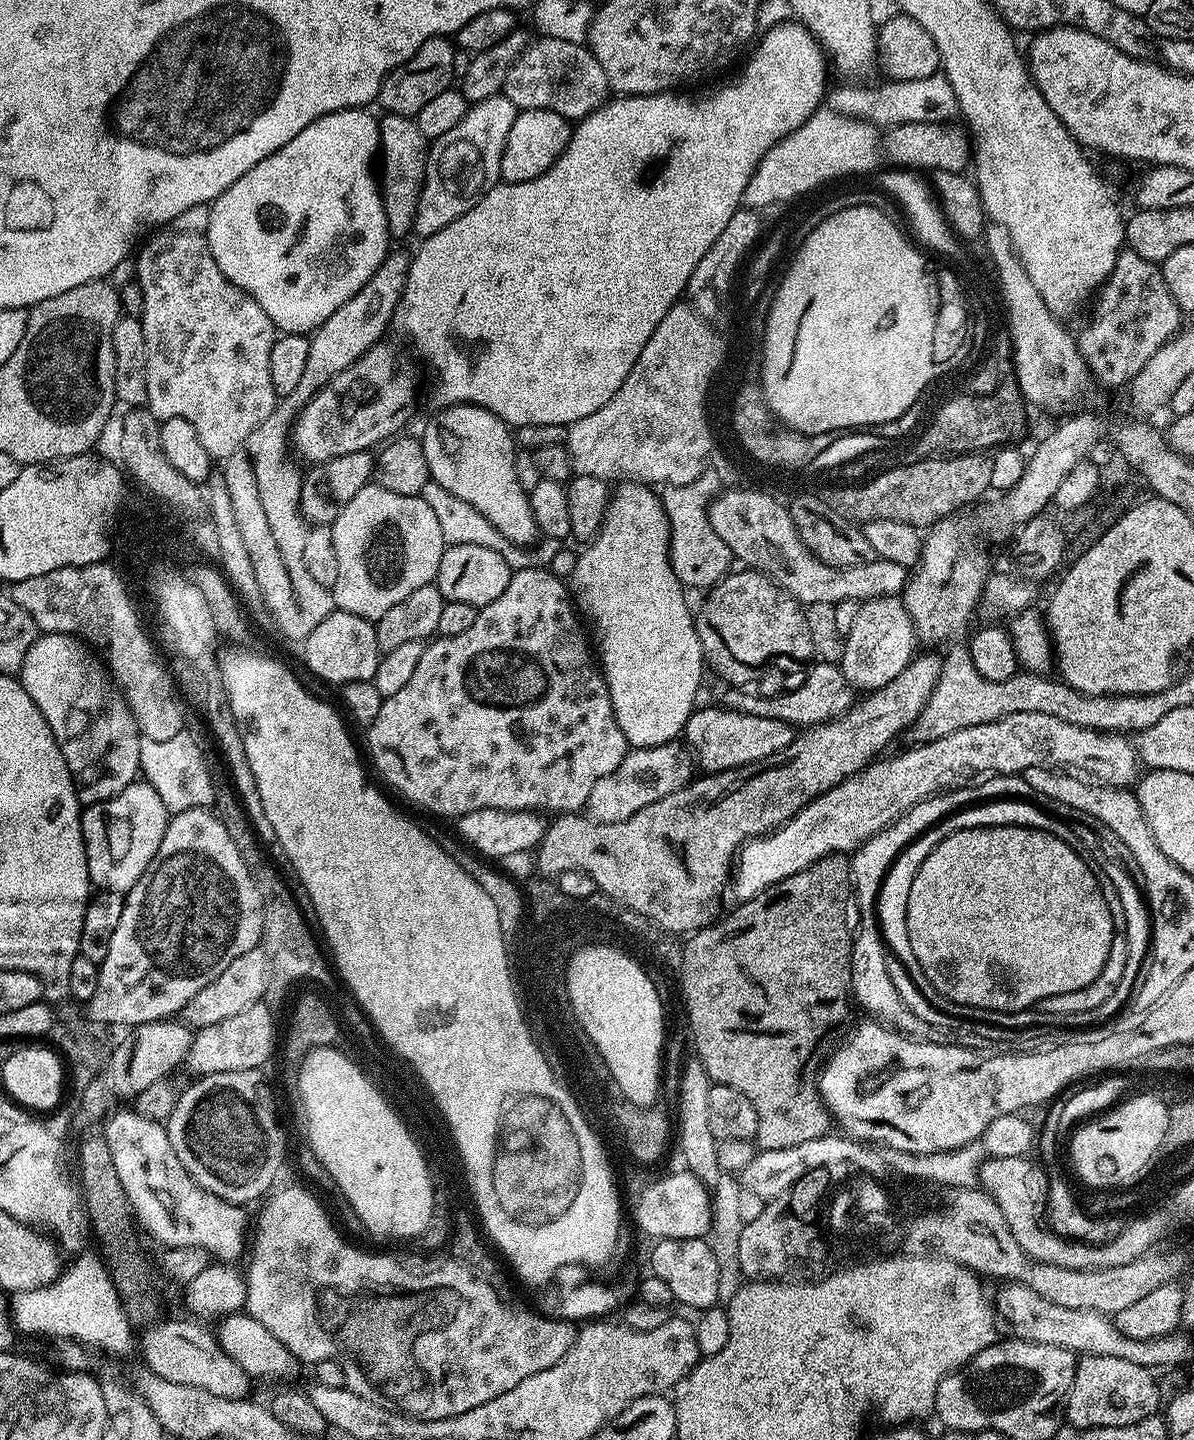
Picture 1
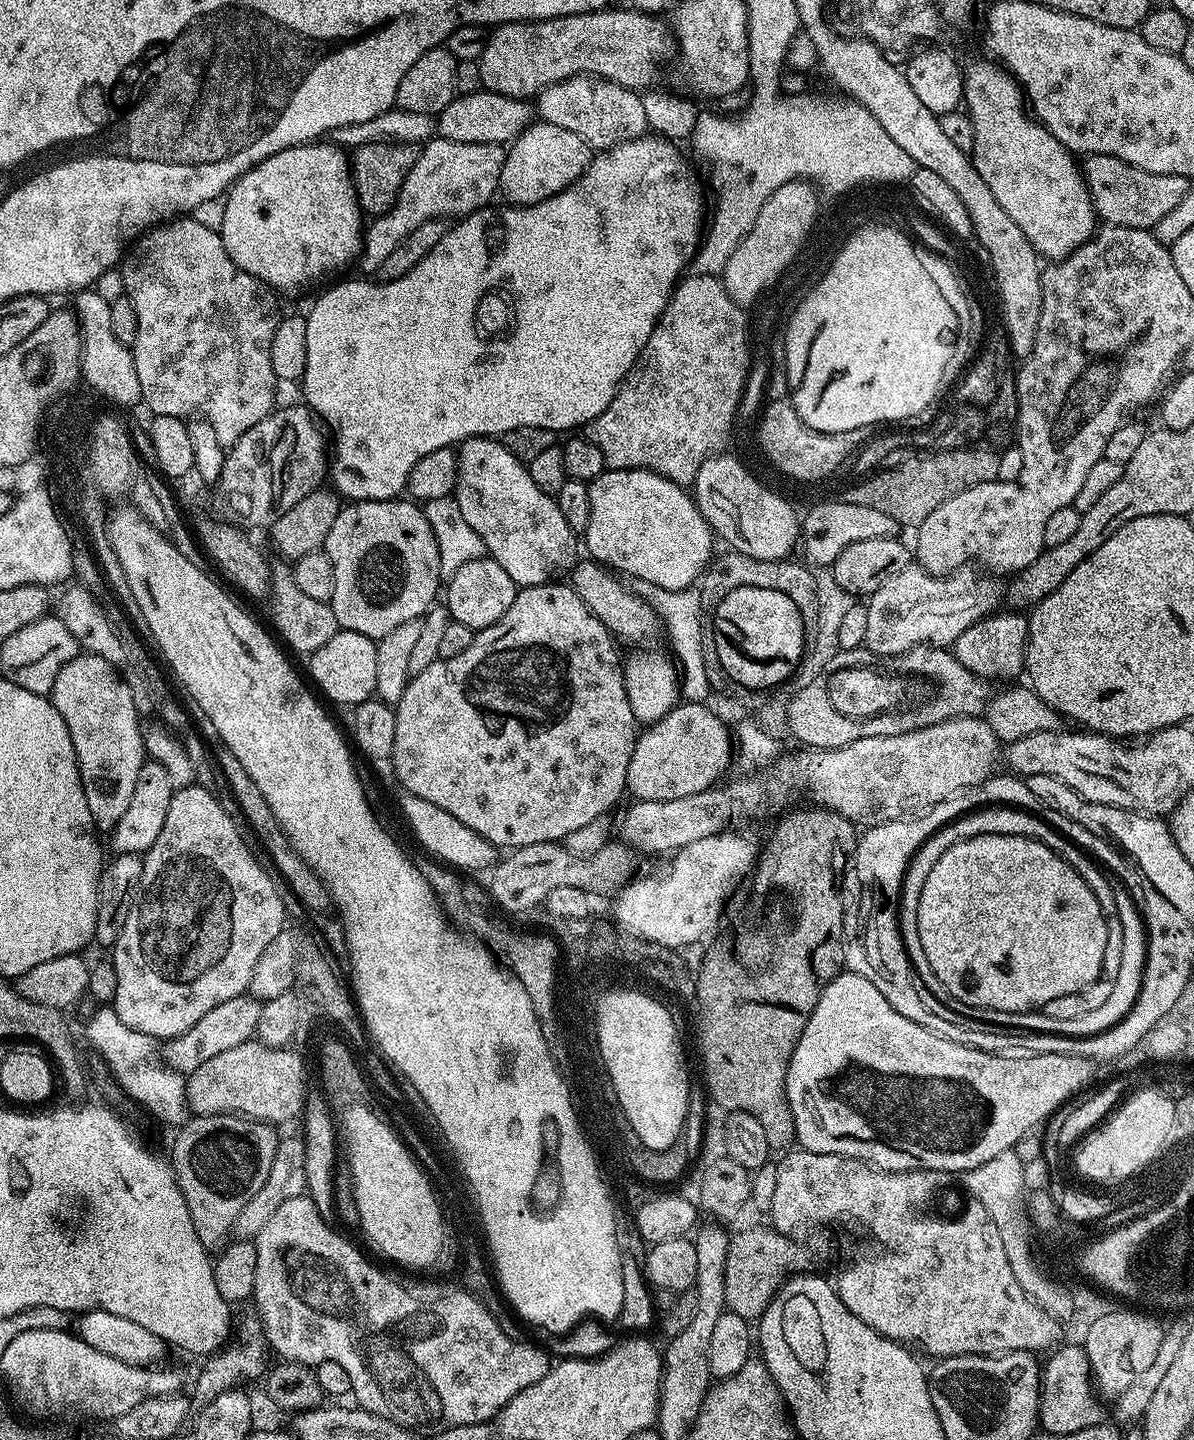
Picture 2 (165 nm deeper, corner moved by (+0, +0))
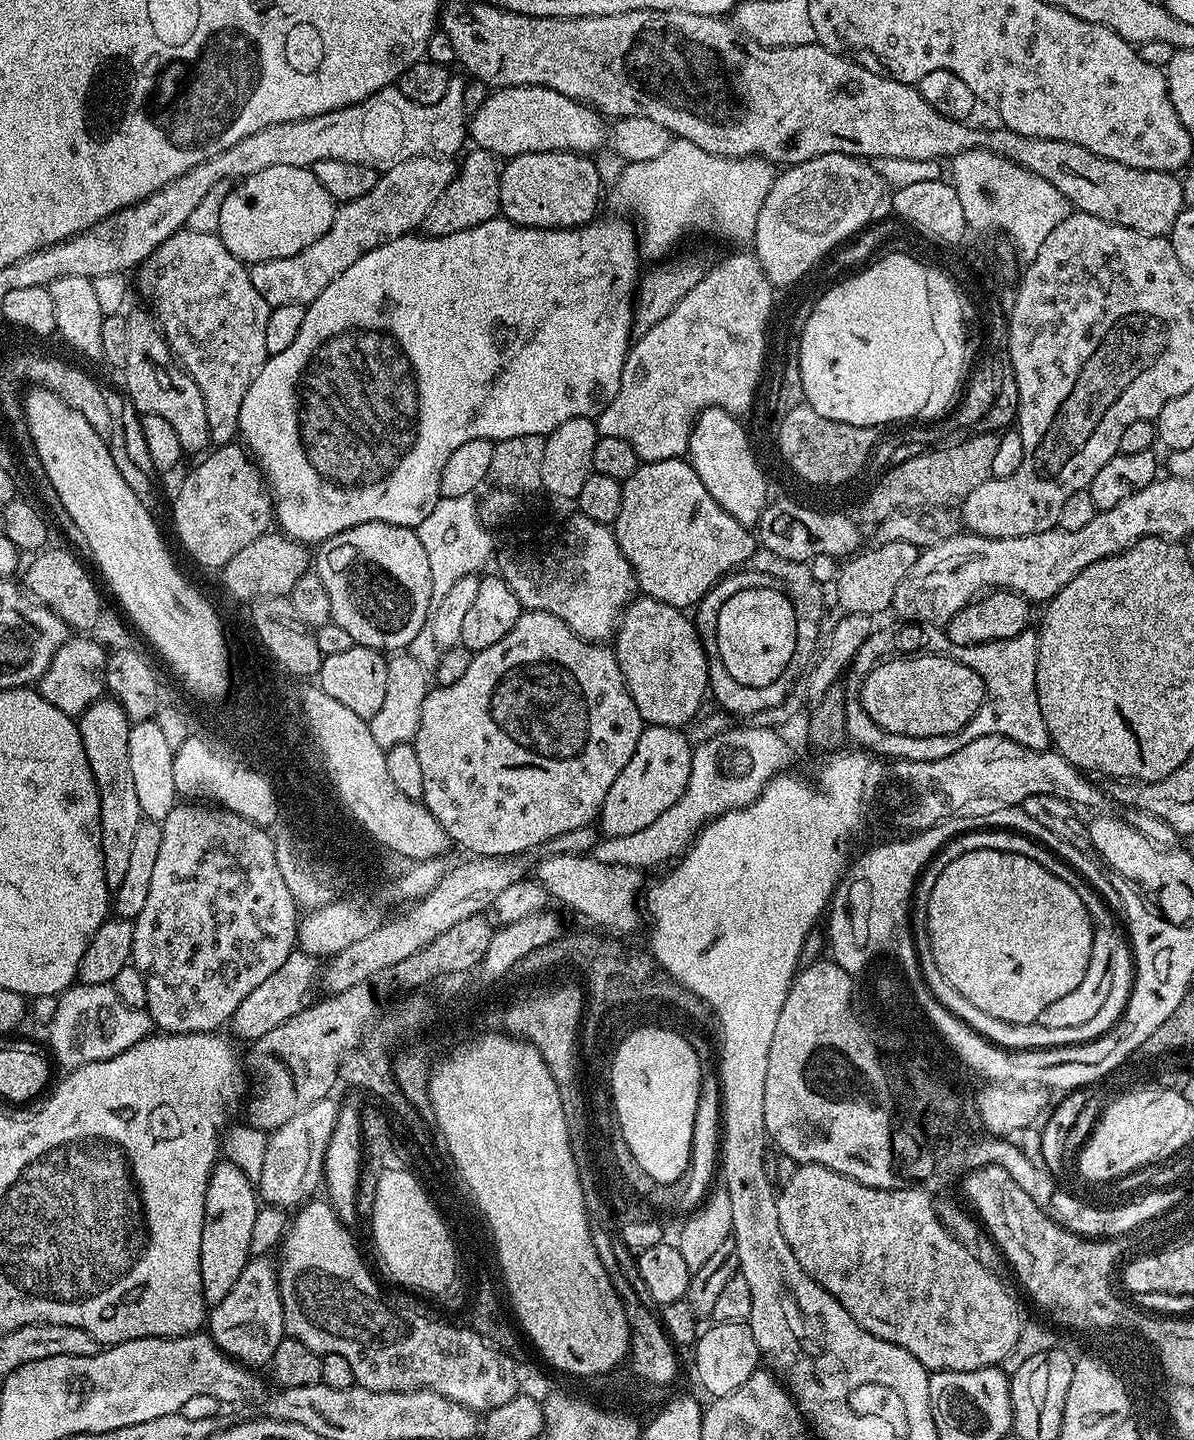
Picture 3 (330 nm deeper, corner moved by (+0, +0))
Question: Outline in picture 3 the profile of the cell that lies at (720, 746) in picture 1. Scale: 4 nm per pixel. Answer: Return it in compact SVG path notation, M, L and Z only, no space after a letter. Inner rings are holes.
M649 724L638 738L638 746L634 746L634 754L630 754L630 762L622 766L622 774L614 778L614 786L600 807L598 828L605 837L614 837L637 833L646 829L670 806L674 806L690 781L694 744L684 737L679 728L667 728L657 724Z

